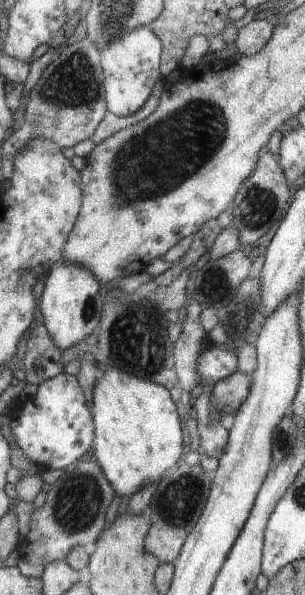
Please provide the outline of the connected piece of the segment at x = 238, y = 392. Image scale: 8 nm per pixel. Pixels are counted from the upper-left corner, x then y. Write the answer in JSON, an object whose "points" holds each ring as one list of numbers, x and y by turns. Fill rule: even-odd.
{"points":[[234,371,228,378,220,379,212,387,211,404,224,406,224,412,238,410,250,394,251,375]]}

